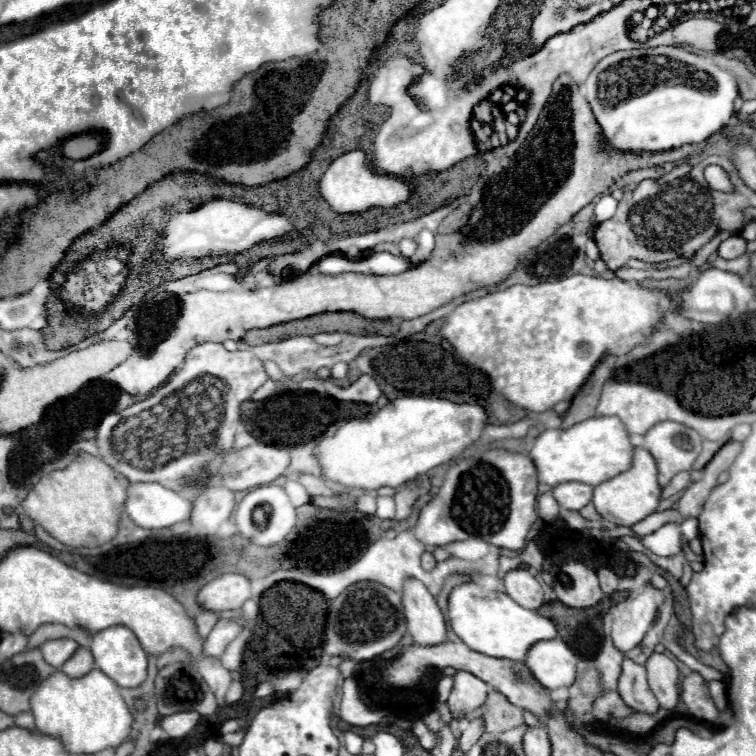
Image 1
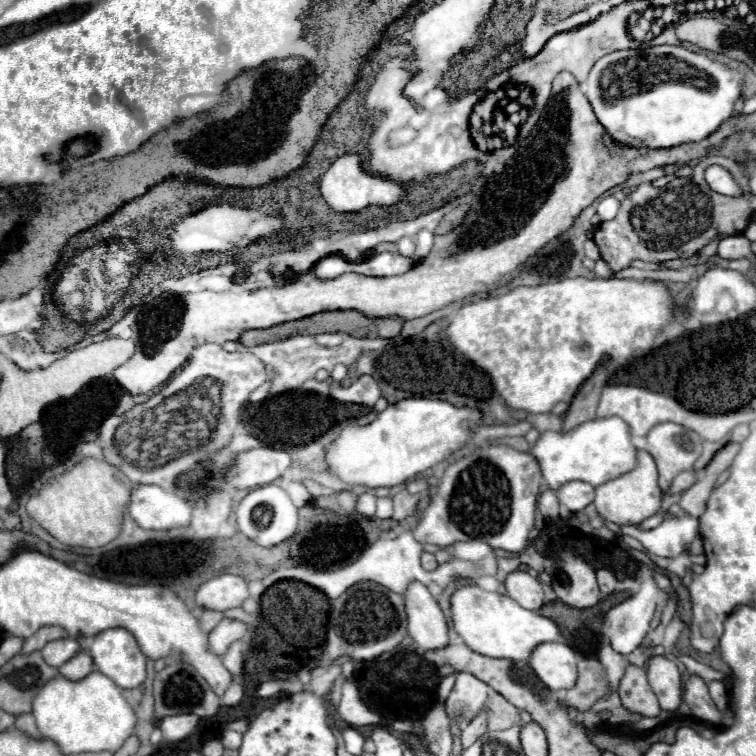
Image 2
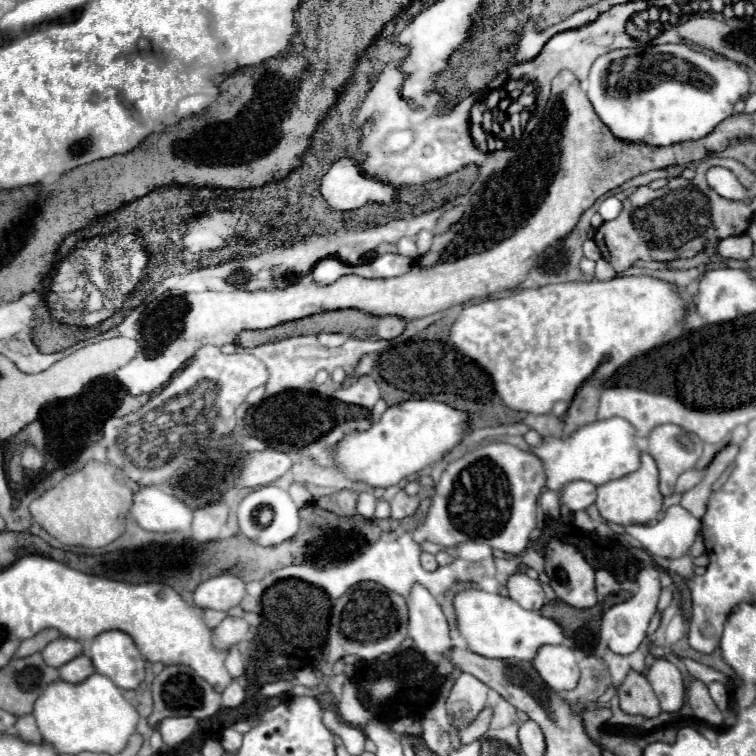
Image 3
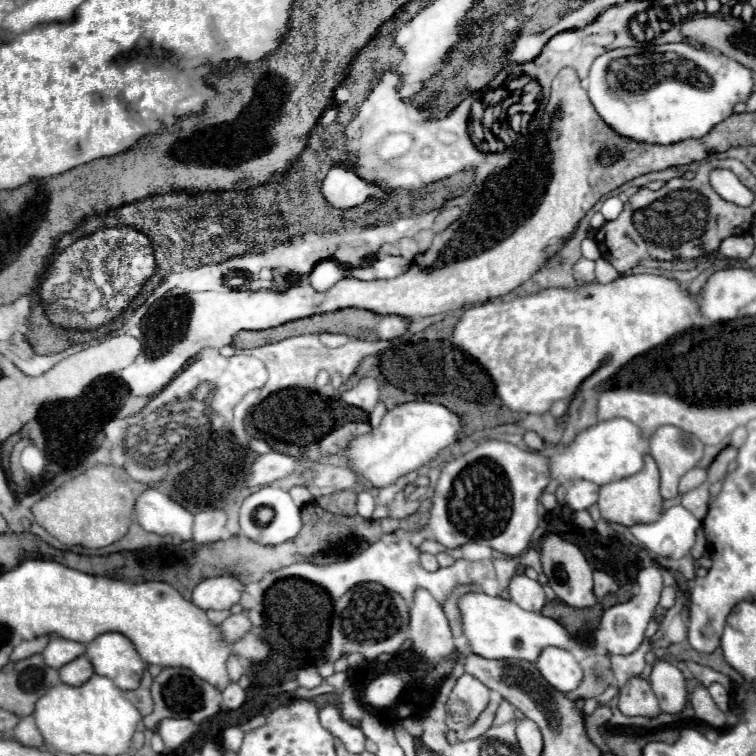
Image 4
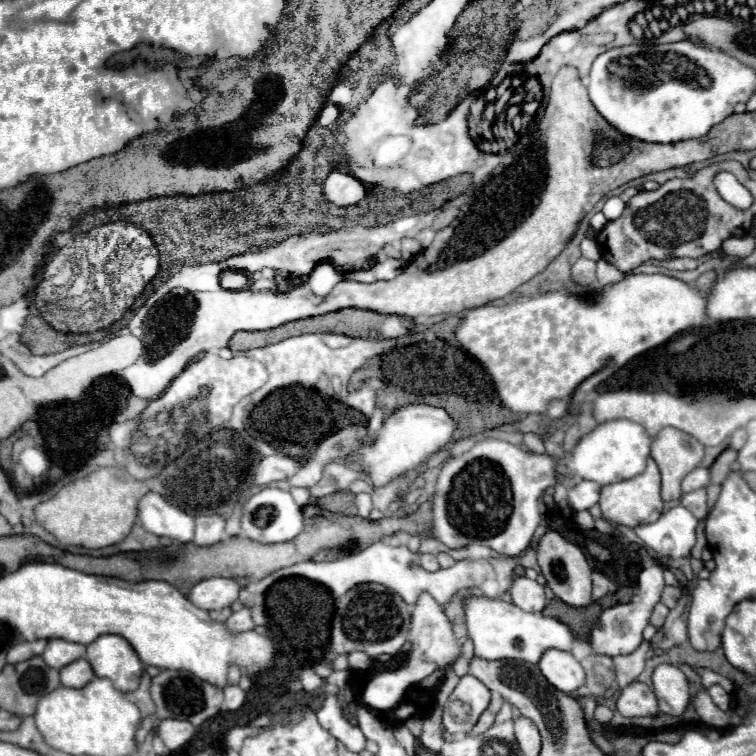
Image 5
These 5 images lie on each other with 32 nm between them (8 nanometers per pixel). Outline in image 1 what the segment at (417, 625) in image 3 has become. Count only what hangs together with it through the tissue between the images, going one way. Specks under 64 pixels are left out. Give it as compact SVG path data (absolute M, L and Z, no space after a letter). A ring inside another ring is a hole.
M408 578L402 588L404 616L408 622L408 634L416 644L434 646L446 642L446 622L444 616L428 592L428 588L416 580Z

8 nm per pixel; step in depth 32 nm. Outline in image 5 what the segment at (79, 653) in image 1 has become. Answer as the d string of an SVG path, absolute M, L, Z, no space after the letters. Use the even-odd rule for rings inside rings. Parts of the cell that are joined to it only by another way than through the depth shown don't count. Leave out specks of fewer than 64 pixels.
M86 658L74 660L72 664L68 664L60 670L60 680L68 688L82 688L92 678L94 678L94 672L92 672L92 666L88 664Z

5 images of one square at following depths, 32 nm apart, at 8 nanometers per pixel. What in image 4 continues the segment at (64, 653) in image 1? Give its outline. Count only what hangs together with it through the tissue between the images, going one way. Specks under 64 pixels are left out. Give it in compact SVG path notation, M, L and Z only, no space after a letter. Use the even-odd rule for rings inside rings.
M66 638L50 640L50 644L42 652L44 662L52 668L62 668L64 664L76 660L82 654L84 654L84 644L74 642L74 640L66 640Z

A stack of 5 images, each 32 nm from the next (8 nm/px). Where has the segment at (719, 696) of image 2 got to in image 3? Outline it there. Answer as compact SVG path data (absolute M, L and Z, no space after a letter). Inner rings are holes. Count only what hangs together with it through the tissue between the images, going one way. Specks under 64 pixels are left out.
M712 682L712 684L708 684L708 690L710 690L710 696L716 702L716 706L722 712L726 712L728 710L728 690L726 690L726 686L722 682Z

